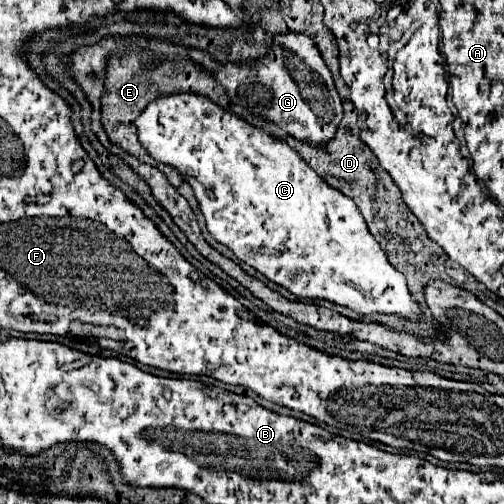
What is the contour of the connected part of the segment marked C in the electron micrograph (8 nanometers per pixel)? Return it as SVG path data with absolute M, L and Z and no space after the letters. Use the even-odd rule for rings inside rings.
M170 94L154 100L138 116L136 126L148 154L158 162L174 166L190 182L210 234L268 280L284 286L298 298L330 300L358 314L380 312L418 318L420 308L408 292L406 278L388 262L384 250L368 232L356 204L320 180L284 142L274 140L266 130L250 126L236 114L196 94Z

